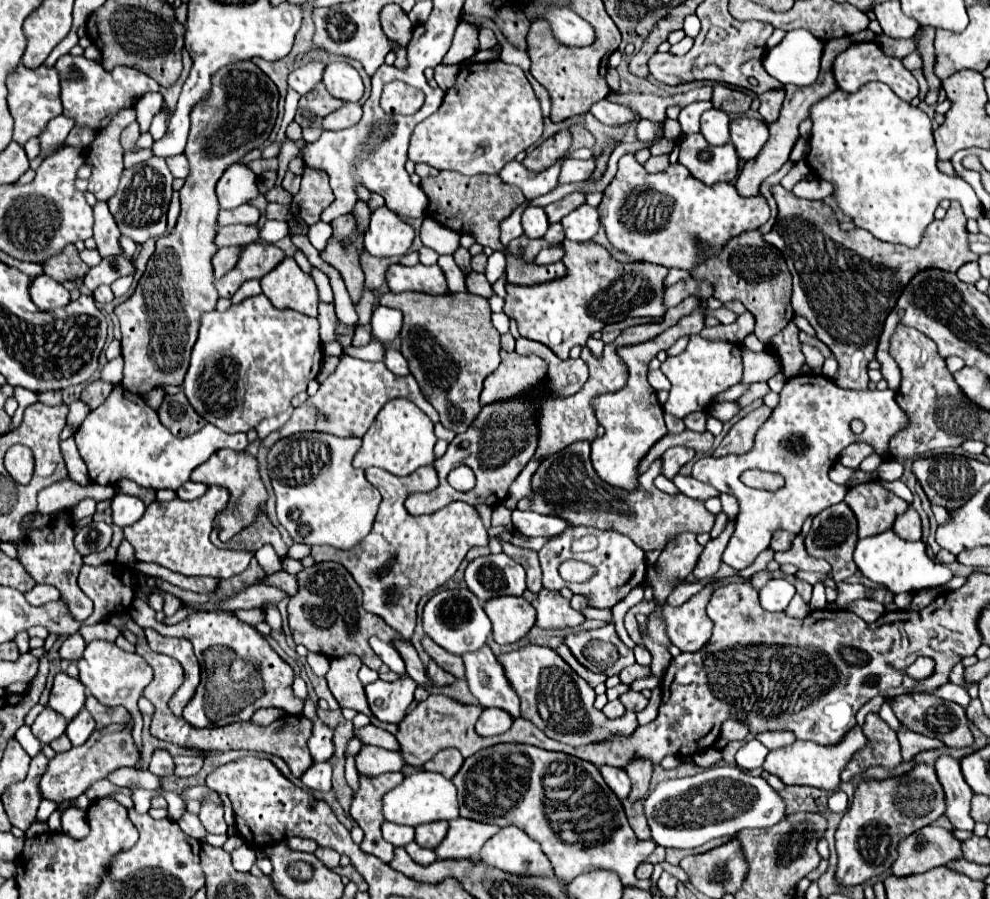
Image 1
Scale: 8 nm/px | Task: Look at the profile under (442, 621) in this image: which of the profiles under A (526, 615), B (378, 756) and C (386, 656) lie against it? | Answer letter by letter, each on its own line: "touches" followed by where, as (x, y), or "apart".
A: touches (489, 619)
B: apart
C: apart

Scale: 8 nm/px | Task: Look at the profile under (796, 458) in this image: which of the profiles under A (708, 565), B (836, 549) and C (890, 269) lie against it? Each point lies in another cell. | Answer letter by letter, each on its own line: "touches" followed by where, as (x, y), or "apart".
A: touches (728, 541)
B: touches (828, 507)
C: touches (847, 388)

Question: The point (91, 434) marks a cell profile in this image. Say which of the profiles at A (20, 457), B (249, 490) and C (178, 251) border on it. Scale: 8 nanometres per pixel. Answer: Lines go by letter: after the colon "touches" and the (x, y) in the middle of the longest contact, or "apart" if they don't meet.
A: apart
B: touches (212, 454)
C: touches (130, 391)

